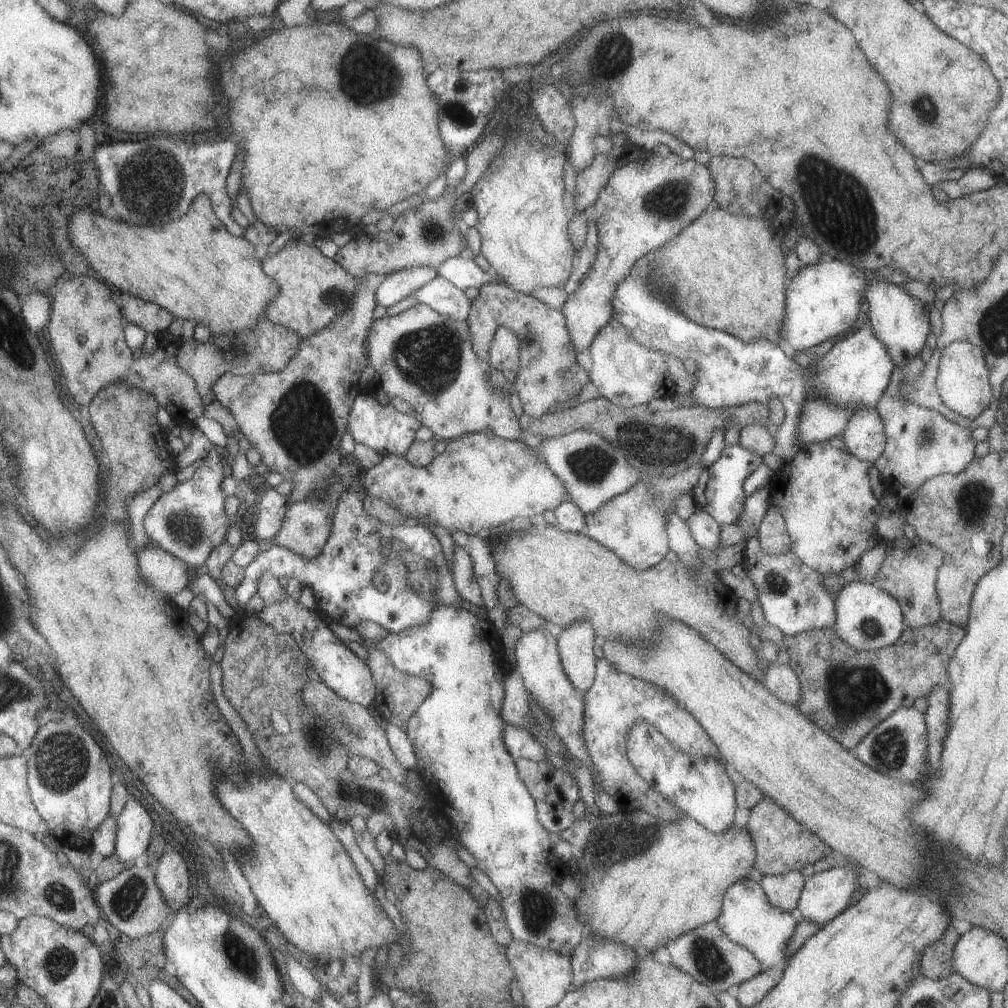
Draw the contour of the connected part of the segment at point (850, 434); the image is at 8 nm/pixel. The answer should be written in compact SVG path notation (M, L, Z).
M856 408L841 432L845 448L856 459L874 460L884 451L884 426L874 408Z

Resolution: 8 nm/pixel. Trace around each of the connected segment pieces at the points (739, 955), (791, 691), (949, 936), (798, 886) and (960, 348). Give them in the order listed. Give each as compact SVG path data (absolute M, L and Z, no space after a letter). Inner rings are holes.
M715 921L705 923L670 940L665 947L673 967L689 974L698 983L704 984L714 995L726 991L731 986L737 986L761 972L761 964L755 956L745 947L729 940L725 934L721 934Z
M773 661L765 670L764 687L783 702L796 706L800 699L800 682L796 672L787 664Z
M949 925L943 933L943 938L939 938L929 948L925 948L921 956L921 974L932 981L949 976L953 972L954 945L959 938L955 929Z
M791 871L782 875L765 875L759 884L767 900L774 907L785 912L796 912L798 898L804 885L800 871Z
M955 340L945 346L941 350L936 370L936 389L949 410L968 419L979 416L988 407L993 396L982 350L969 344L969 341Z

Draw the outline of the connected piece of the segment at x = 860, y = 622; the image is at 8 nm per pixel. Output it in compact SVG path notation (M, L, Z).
M851 581L843 585L840 591L834 596L834 624L832 625L836 635L849 646L858 651L874 651L893 644L894 640L903 632L906 627L903 622L902 612L898 602L881 590L876 584Z

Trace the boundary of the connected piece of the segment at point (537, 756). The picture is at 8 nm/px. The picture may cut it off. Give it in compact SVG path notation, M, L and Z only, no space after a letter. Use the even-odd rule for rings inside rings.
M507 723L503 729L506 751L516 758L526 758L533 762L546 760L545 747L532 734L521 727Z

